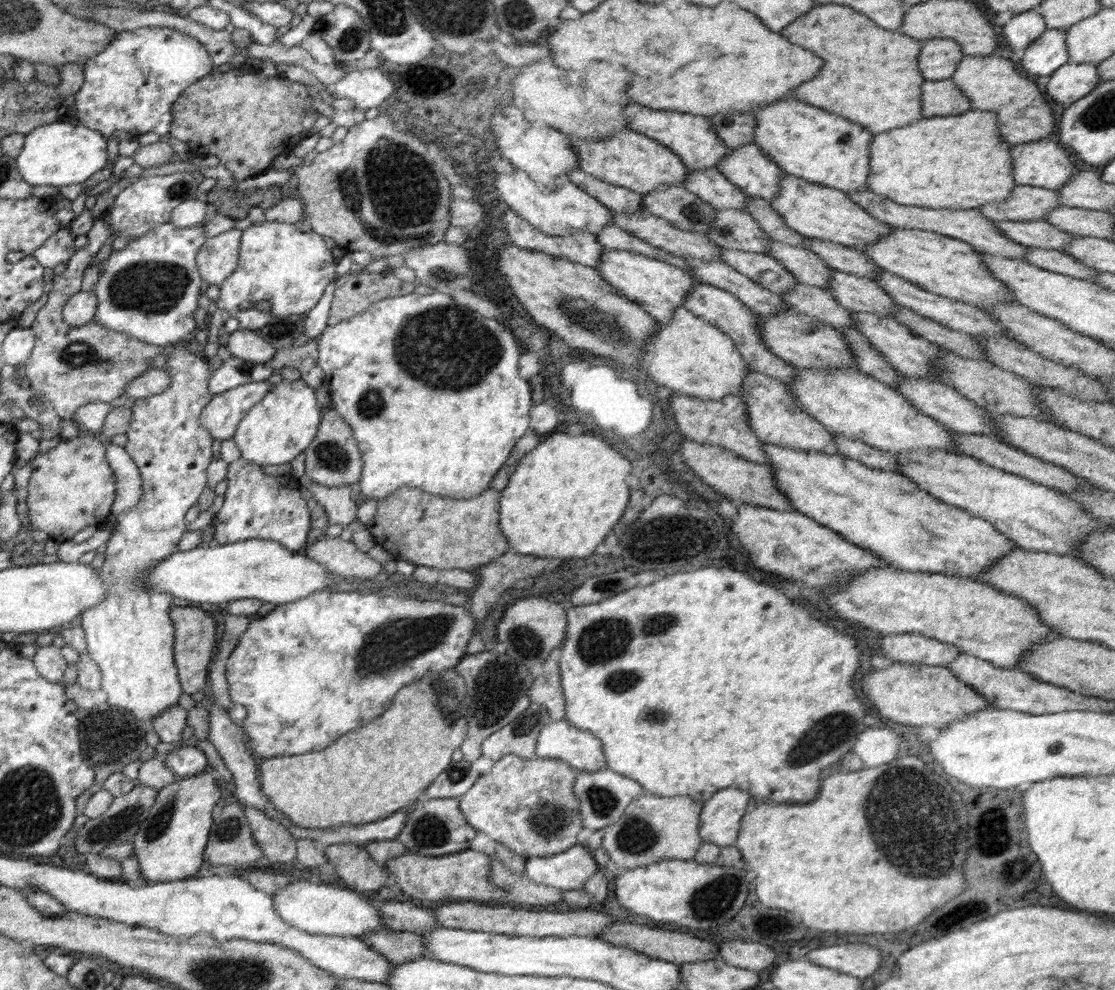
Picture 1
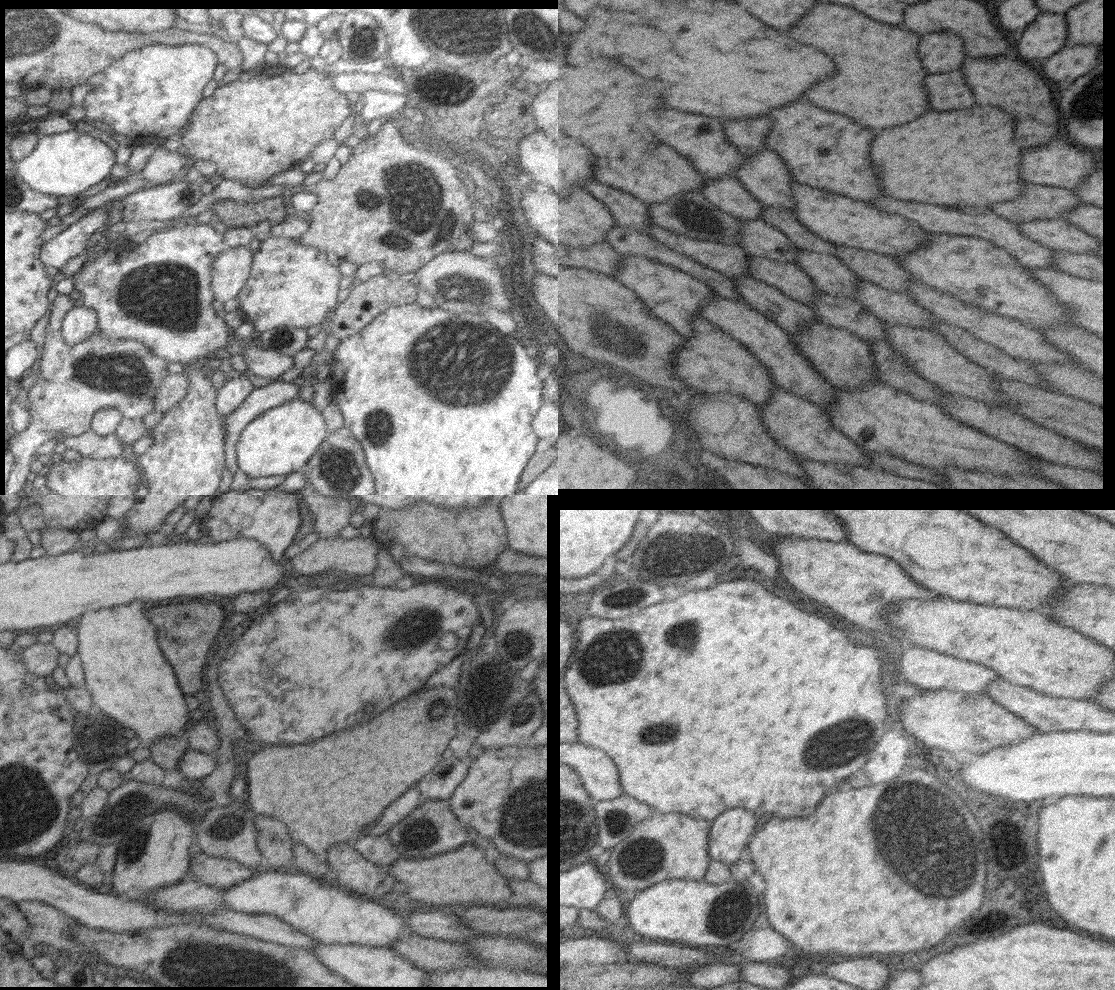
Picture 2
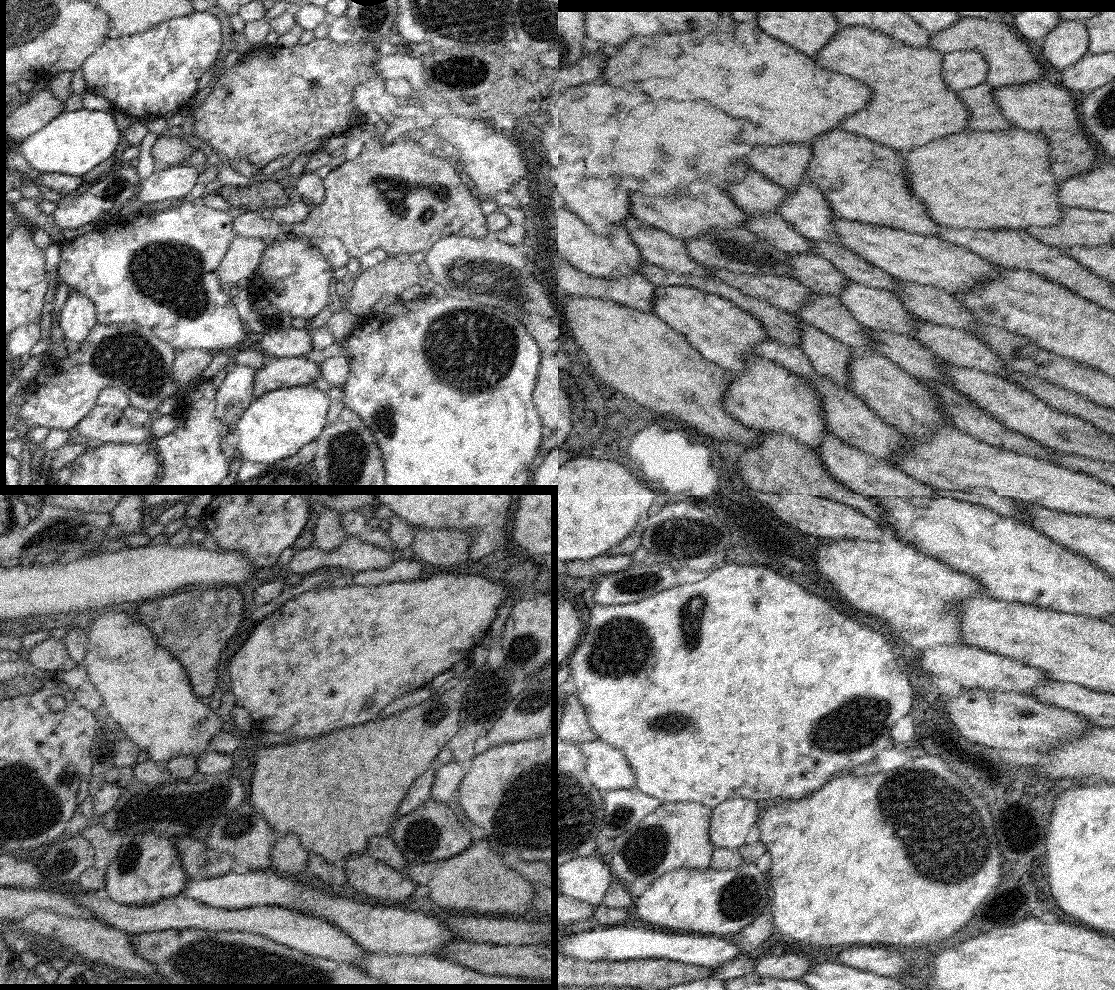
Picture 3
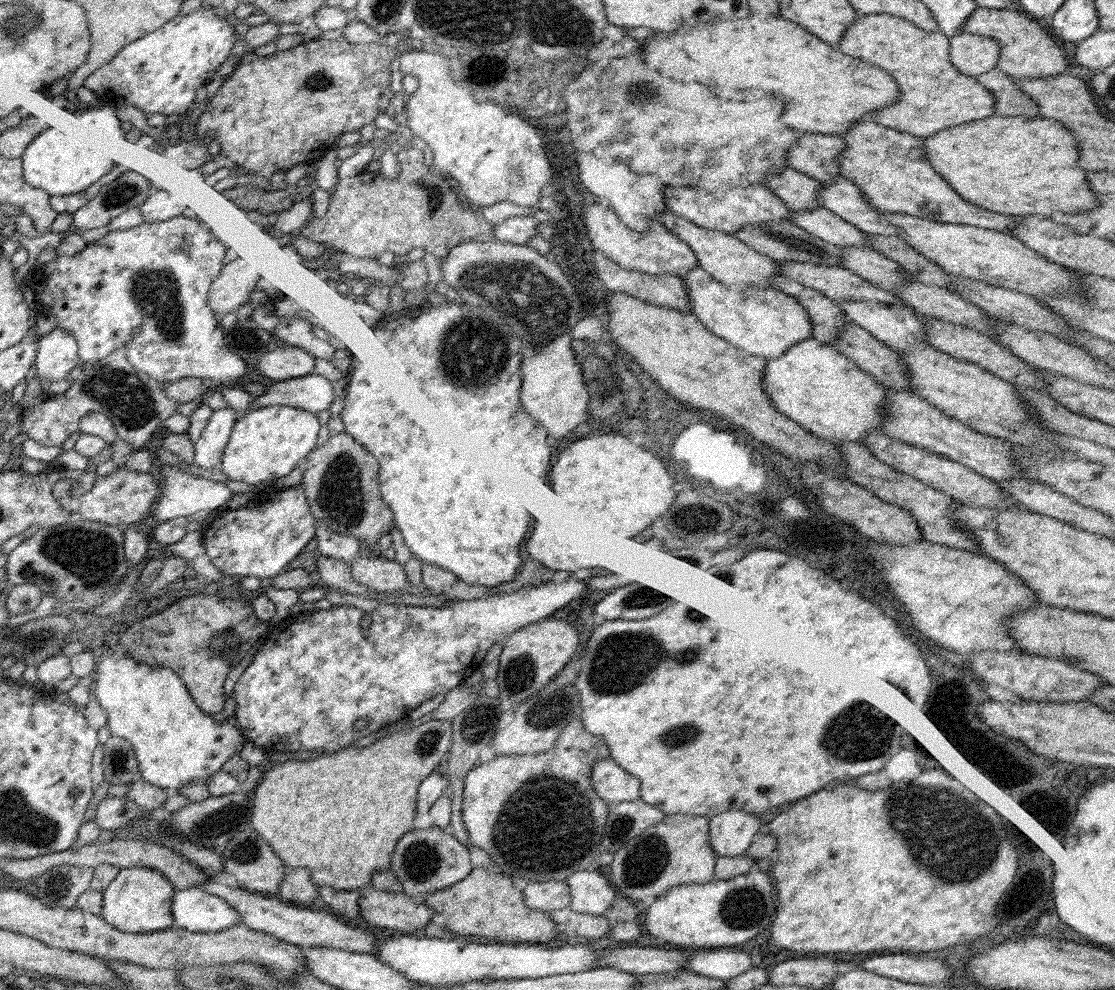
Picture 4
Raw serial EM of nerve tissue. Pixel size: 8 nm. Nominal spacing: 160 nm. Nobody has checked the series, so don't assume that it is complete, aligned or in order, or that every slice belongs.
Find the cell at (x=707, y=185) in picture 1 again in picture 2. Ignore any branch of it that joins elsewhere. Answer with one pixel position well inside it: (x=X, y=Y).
(x=728, y=194)

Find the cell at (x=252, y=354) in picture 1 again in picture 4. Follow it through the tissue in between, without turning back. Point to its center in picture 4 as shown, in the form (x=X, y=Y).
(x=286, y=363)

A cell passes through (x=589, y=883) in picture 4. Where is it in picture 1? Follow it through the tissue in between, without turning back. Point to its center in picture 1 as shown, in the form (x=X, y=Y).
(x=569, y=872)

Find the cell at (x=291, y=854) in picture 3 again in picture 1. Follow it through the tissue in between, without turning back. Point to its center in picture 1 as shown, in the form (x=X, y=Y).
(x=278, y=845)

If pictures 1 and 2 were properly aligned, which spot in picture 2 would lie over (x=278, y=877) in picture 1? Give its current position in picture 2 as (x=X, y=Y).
(x=267, y=874)

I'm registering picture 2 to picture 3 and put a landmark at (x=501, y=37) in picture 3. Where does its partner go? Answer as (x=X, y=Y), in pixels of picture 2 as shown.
(x=500, y=56)

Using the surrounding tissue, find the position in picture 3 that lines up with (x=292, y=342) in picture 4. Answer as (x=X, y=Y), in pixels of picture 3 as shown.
(x=306, y=319)

